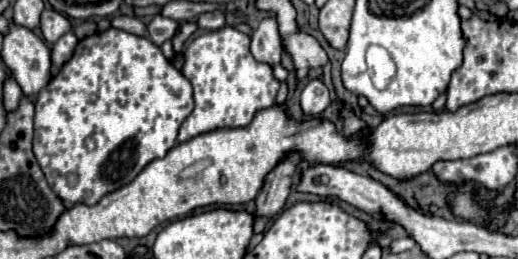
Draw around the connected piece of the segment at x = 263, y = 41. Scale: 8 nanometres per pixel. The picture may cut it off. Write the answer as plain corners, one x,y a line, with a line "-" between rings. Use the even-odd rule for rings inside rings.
273,17
263,19
257,31
251,35
251,53
257,61
267,63
271,67
281,63
281,37
277,31
277,23

